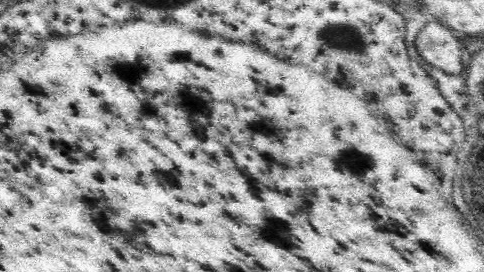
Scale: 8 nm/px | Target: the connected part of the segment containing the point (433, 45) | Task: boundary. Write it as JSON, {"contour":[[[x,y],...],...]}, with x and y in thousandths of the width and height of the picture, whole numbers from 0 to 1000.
{"contour":[[[888,81],[860,147],[860,176],[880,228],[917,257],[921,272],[950,272],[959,228],[950,221],[950,154],[938,140],[944,121],[926,110],[917,92]]]}

